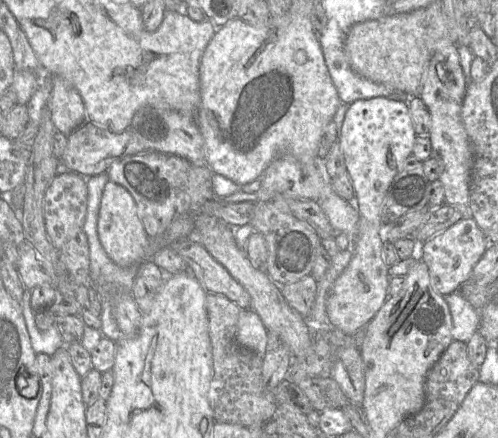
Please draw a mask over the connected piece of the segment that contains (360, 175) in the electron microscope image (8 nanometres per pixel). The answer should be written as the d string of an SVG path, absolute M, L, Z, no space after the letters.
M379 96L359 99L348 106L338 141L353 184L360 221L351 261L335 281L326 302L330 323L346 335L363 331L388 299L390 277L382 255L385 239L381 213L393 178L412 154L415 137L410 110L404 100Z

